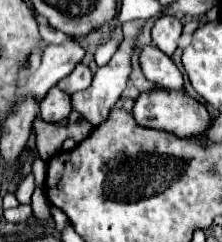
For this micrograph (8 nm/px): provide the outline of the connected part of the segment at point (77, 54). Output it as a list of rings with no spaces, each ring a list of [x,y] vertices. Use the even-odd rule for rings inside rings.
[[[76,39],[64,41],[60,45],[48,45],[42,53],[42,65],[38,67],[38,71],[22,79],[16,91],[16,99],[20,99],[22,95],[34,95],[40,101],[50,87],[54,87],[84,59],[84,55],[86,49]]]

